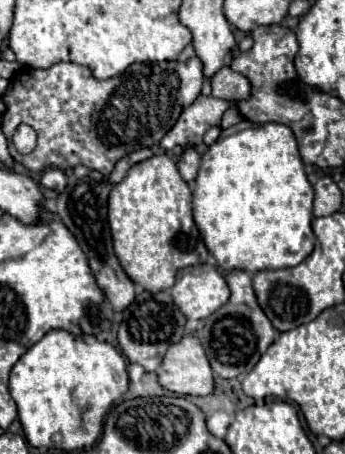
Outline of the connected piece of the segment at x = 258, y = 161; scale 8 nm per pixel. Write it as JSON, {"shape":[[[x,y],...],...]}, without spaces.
{"shape":[[[254,125],[224,139],[218,139],[202,155],[198,177],[191,183],[190,188],[194,221],[220,269],[242,269],[248,273],[276,271],[296,267],[312,253],[316,243],[311,226],[314,189],[306,179],[294,133],[286,125]]]}

